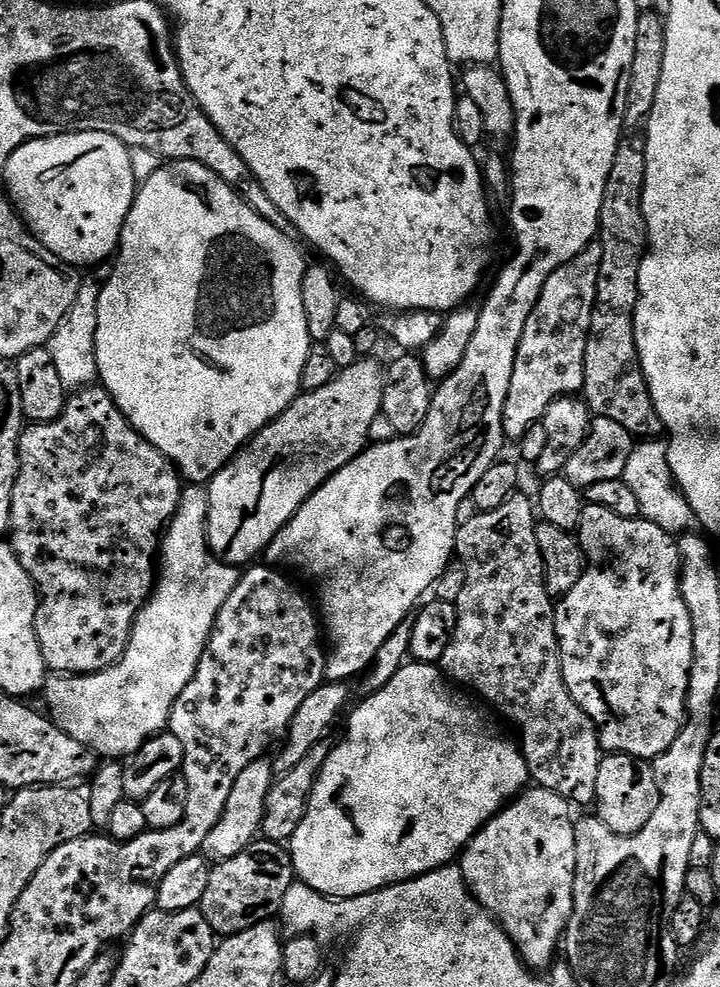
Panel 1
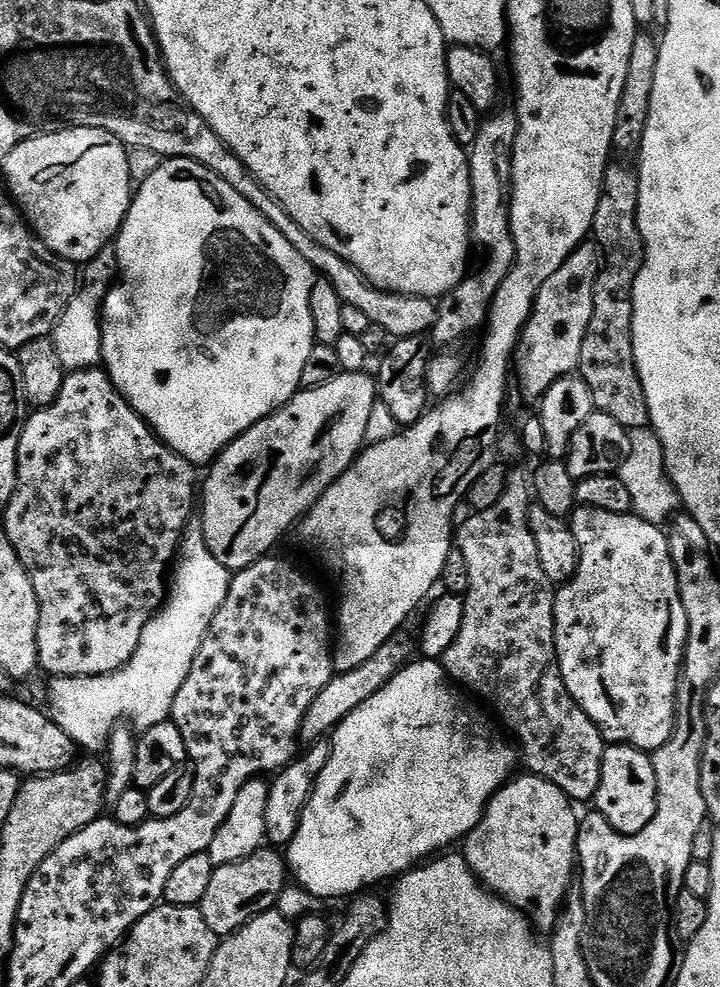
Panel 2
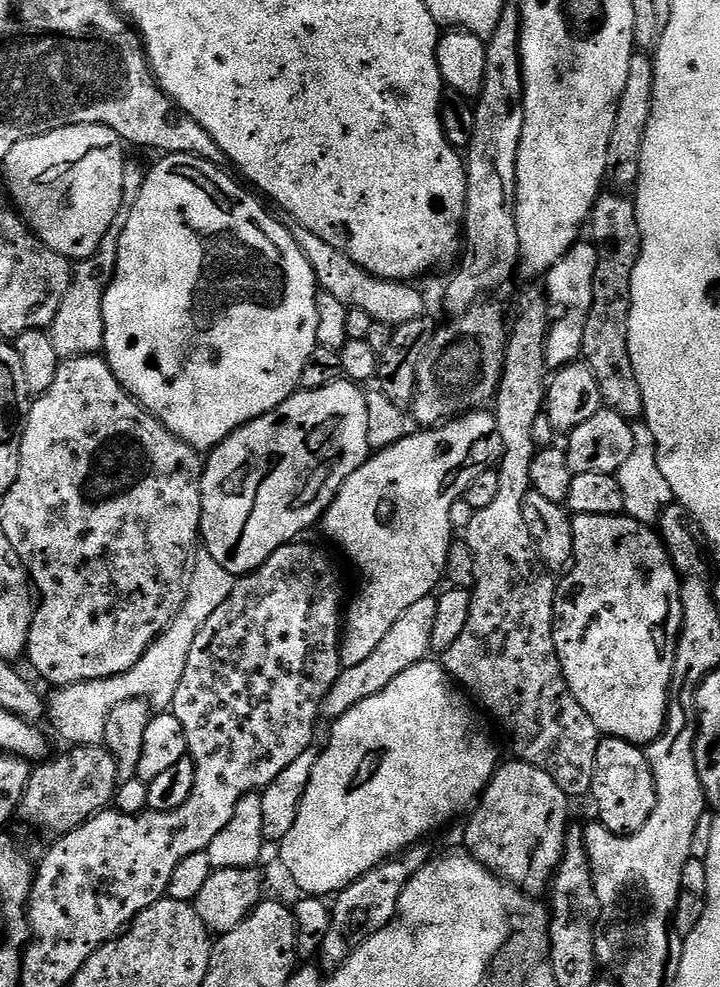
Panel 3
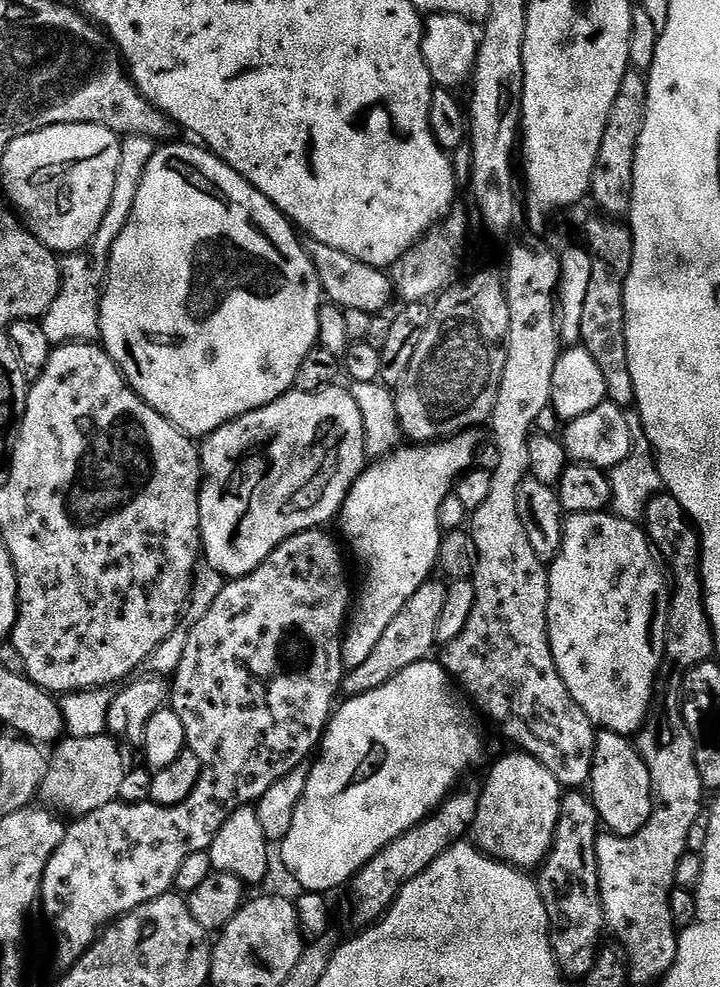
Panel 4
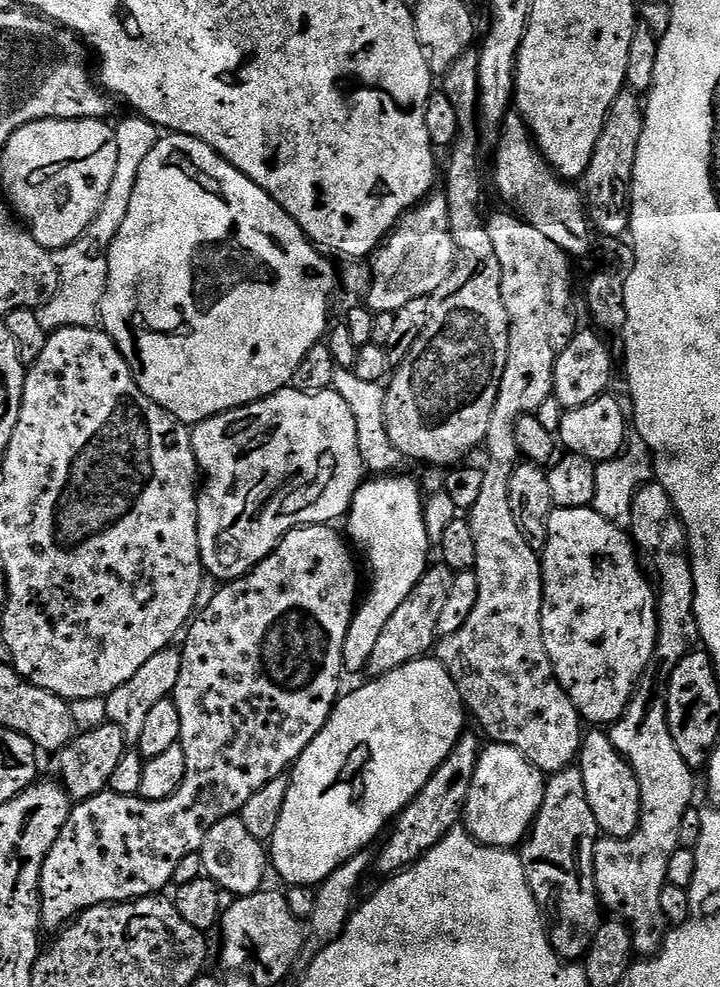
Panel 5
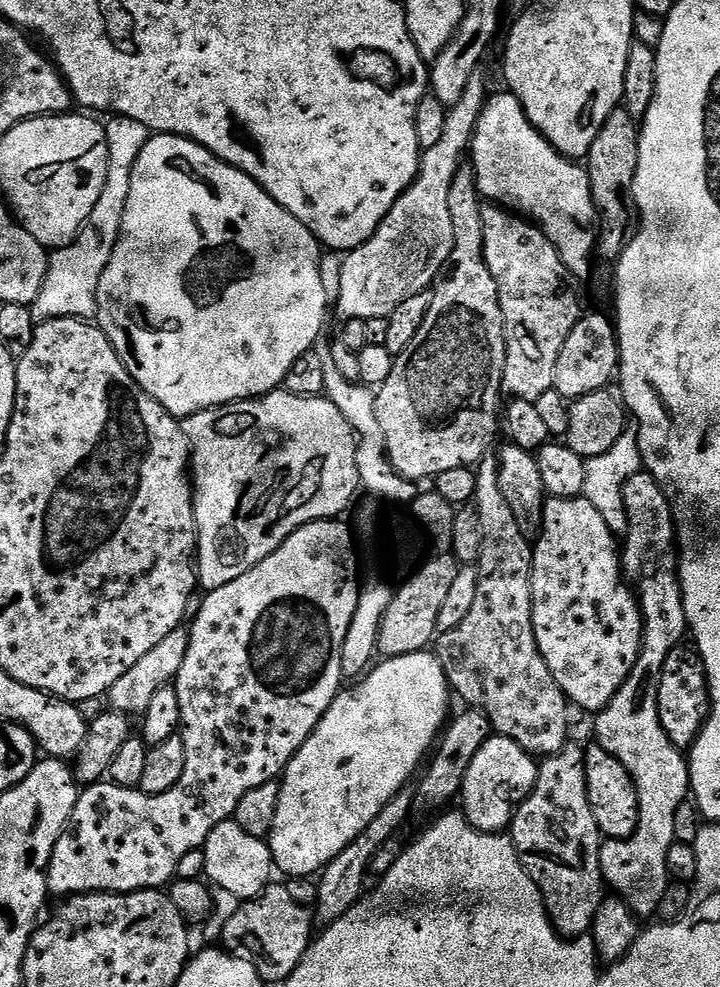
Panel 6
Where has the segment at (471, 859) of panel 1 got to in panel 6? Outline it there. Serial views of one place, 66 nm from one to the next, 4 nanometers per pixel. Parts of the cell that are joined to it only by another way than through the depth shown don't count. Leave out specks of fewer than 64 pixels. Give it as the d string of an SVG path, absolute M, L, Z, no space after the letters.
M491 735L474 754L466 770L462 801L462 814L480 832L503 833L512 823L519 804L531 794L536 785L538 764L521 744L505 736Z

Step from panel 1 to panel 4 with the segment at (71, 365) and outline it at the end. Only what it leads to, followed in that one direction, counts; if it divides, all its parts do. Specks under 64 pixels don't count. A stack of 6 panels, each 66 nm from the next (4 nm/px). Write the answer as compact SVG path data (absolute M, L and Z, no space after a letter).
M125 135L123 137L120 146L118 178L114 182L114 194L110 198L106 218L102 218L102 226L98 226L98 234L92 239L90 250L79 254L68 254L60 260L60 293L52 304L52 312L55 314L49 314L42 320L46 336L52 346L73 342L92 342L99 337L100 298L104 294L104 281L108 274L108 255L111 254L118 234L122 234L134 210L134 198L138 194L142 174L146 166L150 166L150 158L154 158L157 147L157 141L148 136Z

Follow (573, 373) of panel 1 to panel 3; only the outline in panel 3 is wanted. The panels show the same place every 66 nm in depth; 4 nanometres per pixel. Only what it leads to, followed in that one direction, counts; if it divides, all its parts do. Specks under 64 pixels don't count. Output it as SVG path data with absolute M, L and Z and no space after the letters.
M577 242L546 274L546 281L548 280L546 300L554 313L554 319L547 325L547 335L544 337L544 362L549 369L563 368L564 365L573 363L580 356L582 330L586 326L594 290L595 265L595 244Z

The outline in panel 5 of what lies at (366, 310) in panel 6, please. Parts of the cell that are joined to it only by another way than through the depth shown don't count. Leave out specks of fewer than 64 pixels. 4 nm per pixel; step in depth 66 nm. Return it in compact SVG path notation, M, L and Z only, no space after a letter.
M442 194L429 195L400 217L371 257L372 276L366 293L367 307L376 314L394 314L410 302L431 297L432 292L450 278L455 257L446 198Z

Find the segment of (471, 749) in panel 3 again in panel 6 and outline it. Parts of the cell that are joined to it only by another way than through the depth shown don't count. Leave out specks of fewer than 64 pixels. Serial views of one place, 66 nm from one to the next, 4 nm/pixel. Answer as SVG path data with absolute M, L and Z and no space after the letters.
M425 650L414 654L406 654L405 656L389 656L381 659L363 679L353 684L356 684L353 688L345 687L340 695L337 696L336 701L328 707L326 714L318 722L318 726L306 738L304 745L292 755L292 761L289 762L288 767L282 773L278 810L274 814L272 834L267 837L266 843L272 850L273 865L279 871L281 868L286 874L285 877L315 877L330 861L338 858L338 854L342 854L342 850L346 850L346 846L350 846L350 842L354 842L354 838L358 838L358 834L362 834L362 830L366 830L366 826L370 826L370 822L374 822L374 818L378 818L378 810L382 810L382 806L386 806L395 796L399 796L405 791L404 783L412 775L414 775L413 777L417 775L418 769L425 763L429 753L433 751L434 745L437 743L438 737L449 719L448 696L450 697L450 689L448 687L448 679L440 665L440 657L431 651Z

